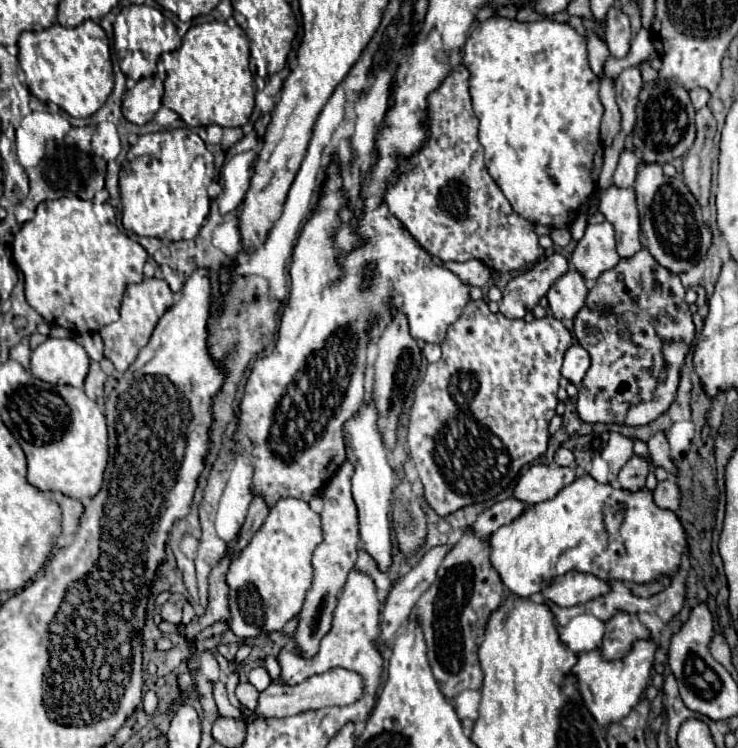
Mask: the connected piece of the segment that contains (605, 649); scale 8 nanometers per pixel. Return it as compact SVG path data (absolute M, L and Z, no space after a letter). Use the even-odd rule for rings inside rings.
M616 614L606 622L606 634L602 640L602 654L606 660L624 658L636 640L648 640L650 630L634 614Z

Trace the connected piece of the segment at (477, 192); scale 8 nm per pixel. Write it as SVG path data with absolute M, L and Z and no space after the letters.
M458 64L436 88L428 94L428 108L424 126L428 128L426 144L408 158L398 160L398 180L396 184L388 184L384 192L384 202L392 216L396 216L402 226L414 236L414 240L436 260L480 260L492 272L512 272L524 266L534 264L544 256L544 248L538 244L538 236L534 234L534 224L516 214L510 202L504 198L502 190L490 178L484 164L484 148L478 142L478 118L472 110L470 92L468 92L468 68Z

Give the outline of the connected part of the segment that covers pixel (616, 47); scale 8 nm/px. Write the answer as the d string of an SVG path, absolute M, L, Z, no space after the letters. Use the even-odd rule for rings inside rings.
M612 8L606 18L606 46L614 58L624 58L630 50L630 20L620 8Z

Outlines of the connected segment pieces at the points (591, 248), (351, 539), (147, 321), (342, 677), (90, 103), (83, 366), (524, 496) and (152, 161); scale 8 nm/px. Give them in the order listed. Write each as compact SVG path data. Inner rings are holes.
M588 224L586 234L576 244L570 262L586 282L594 282L602 272L614 268L620 262L620 256L616 254L612 224Z
M344 462L338 468L338 472L332 476L332 480L328 482L324 498L322 498L324 508L320 512L320 518L322 518L324 540L314 550L314 558L312 558L314 582L312 582L312 588L308 590L308 596L300 610L298 628L296 628L294 636L290 638L290 642L308 658L312 654L316 654L316 646L320 644L320 638L328 632L338 592L344 588L348 572L356 564L356 558L358 558L358 554L356 554L356 548L360 542L360 538L358 538L360 536L358 534L358 510L356 510L356 504L354 504L354 498L350 492L350 478L352 478L352 464Z
M144 278L140 284L128 284L122 308L120 308L120 320L114 324L108 324L100 330L100 336L104 340L104 356L112 360L114 368L118 372L126 372L128 366L136 360L142 346L148 344L154 326L162 318L162 314L174 304L172 290L166 280L158 278Z
M332 668L324 674L310 676L302 684L286 686L286 684L270 684L264 692L260 692L258 708L254 710L260 718L284 718L292 714L300 714L306 710L326 708L326 706L346 706L356 700L360 700L364 694L364 678L358 672L344 670L344 668Z
M86 20L76 28L54 24L42 32L24 32L18 40L18 48L18 60L30 92L42 102L60 106L74 118L92 116L112 92L110 44L104 30L92 20Z
M48 338L32 350L30 366L32 374L44 382L82 388L90 366L90 356L72 338Z
M532 464L522 472L514 488L514 498L520 498L522 502L528 504L538 504L554 498L572 480L576 480L574 468Z
M190 128L148 132L130 148L120 170L122 224L136 236L188 240L200 232L210 210L206 194L216 174L214 156Z

